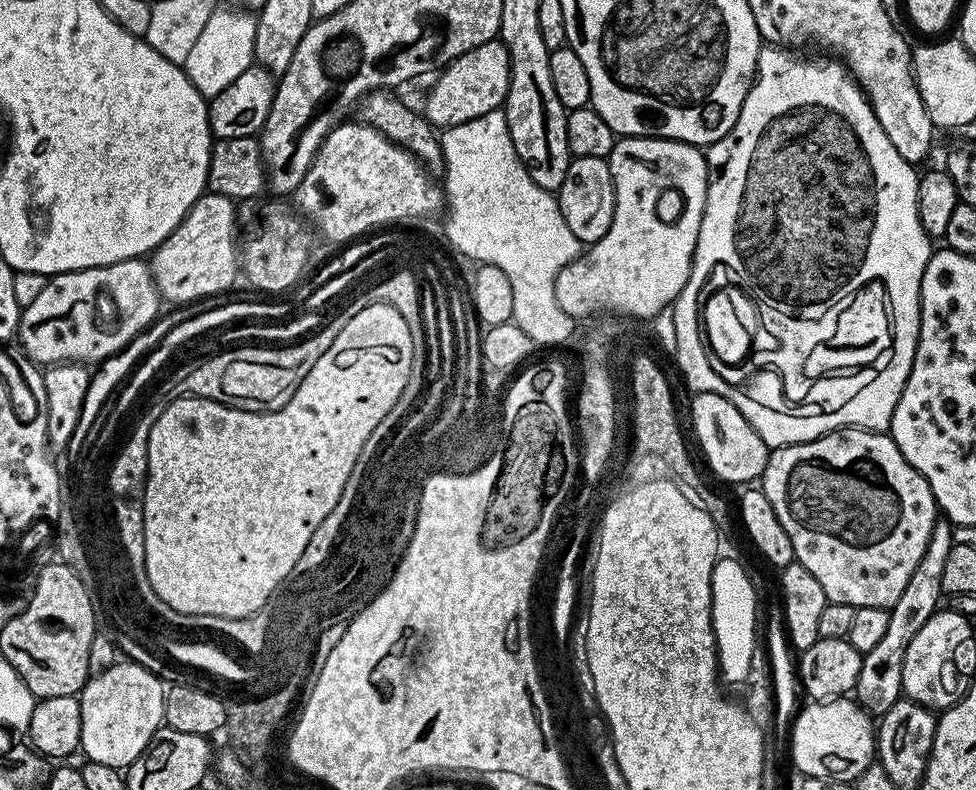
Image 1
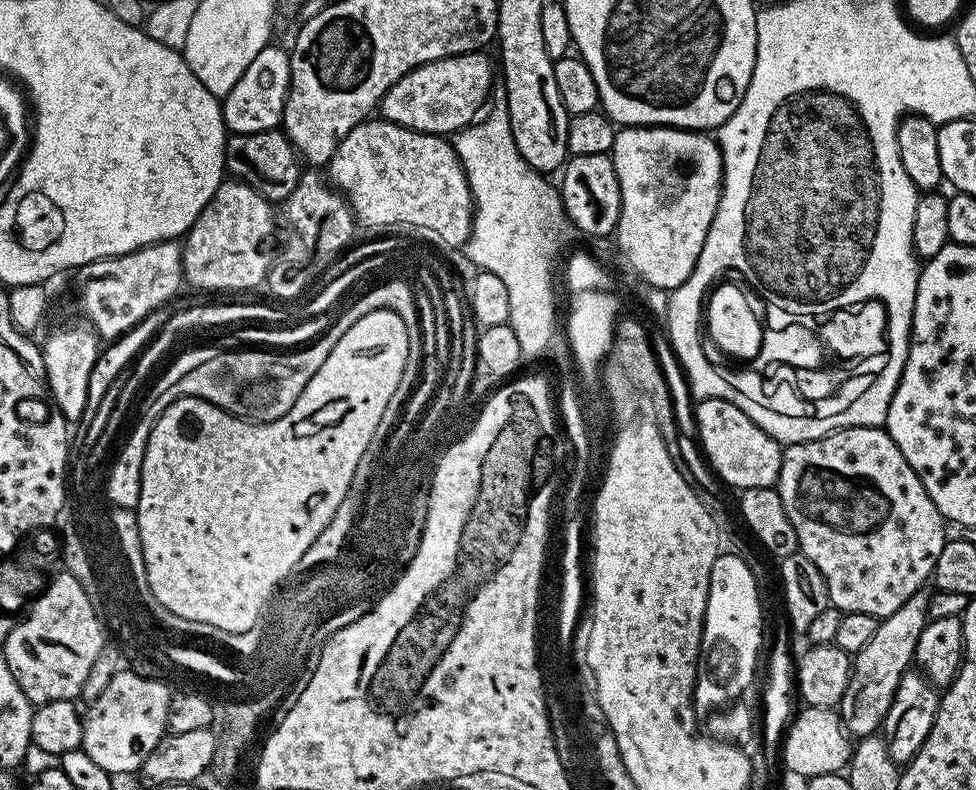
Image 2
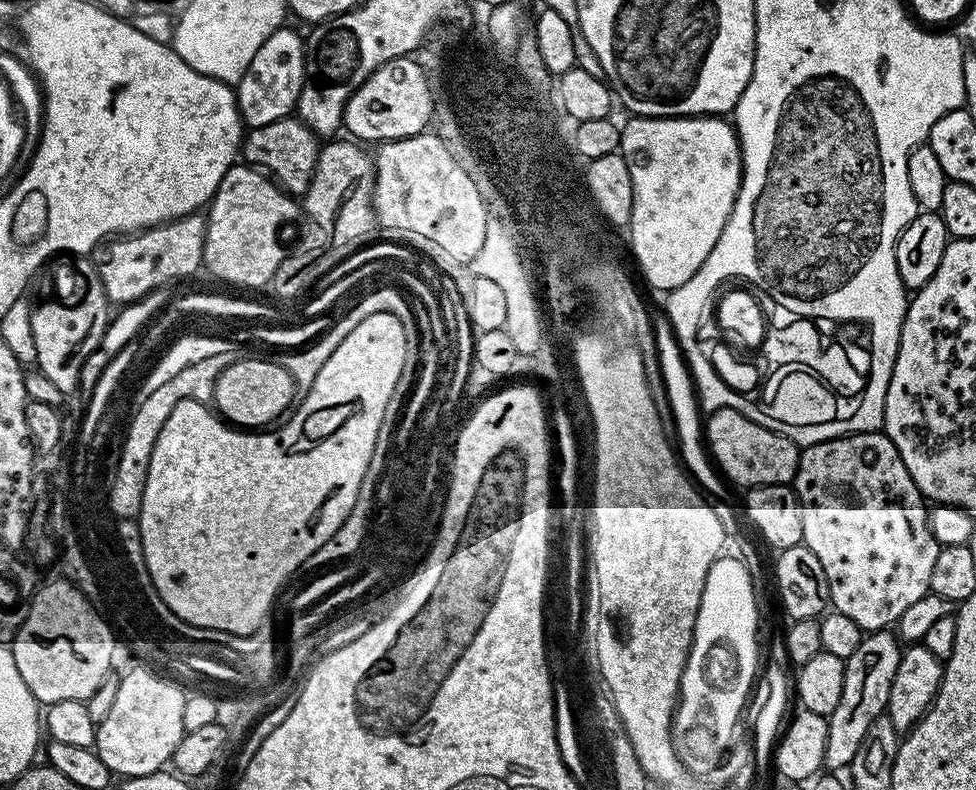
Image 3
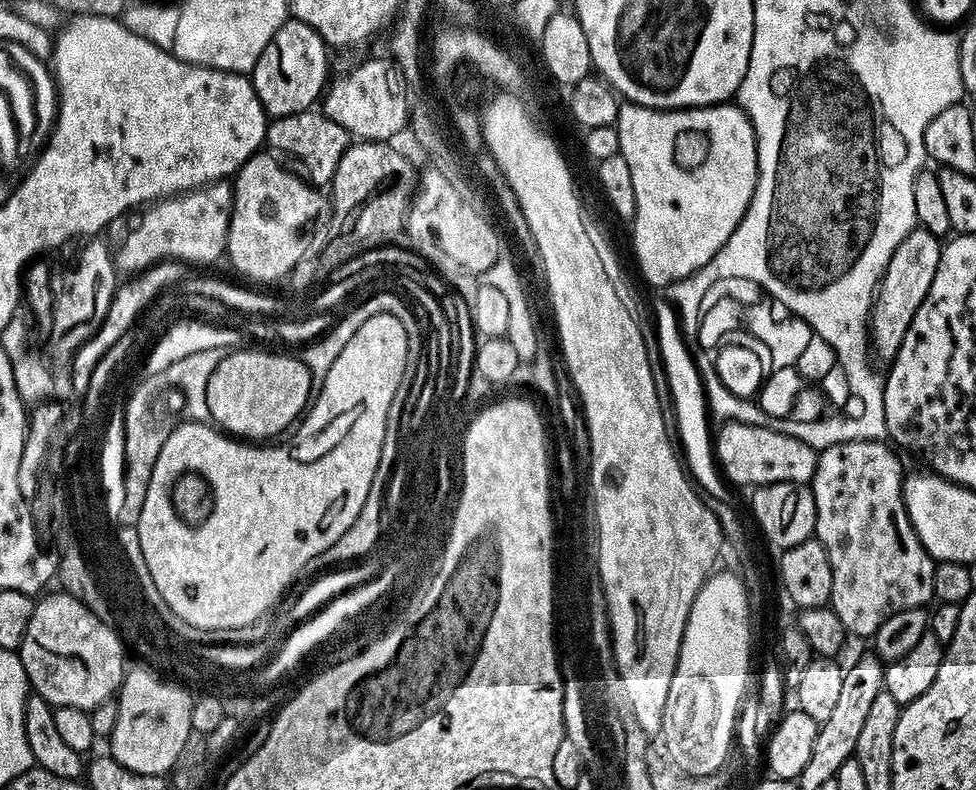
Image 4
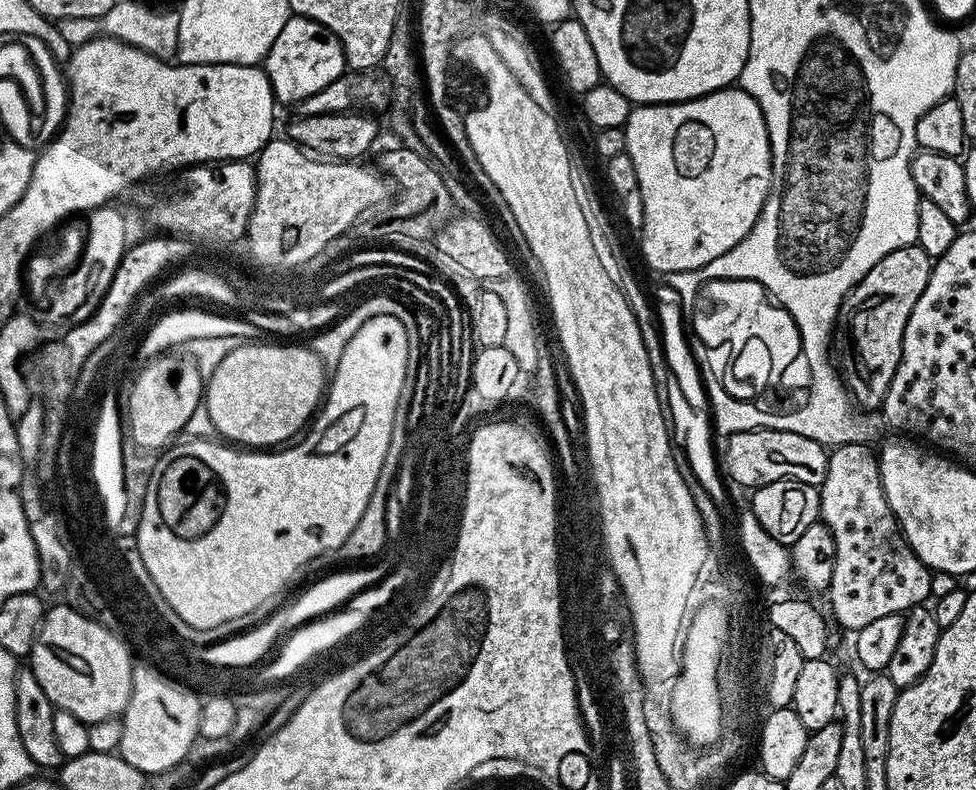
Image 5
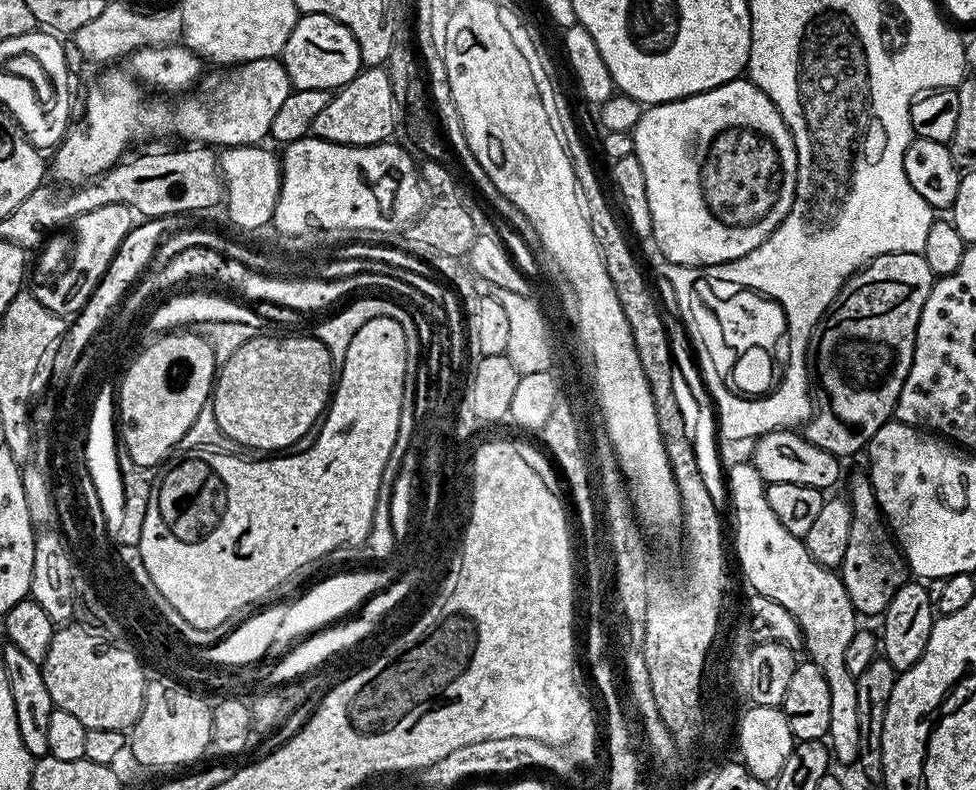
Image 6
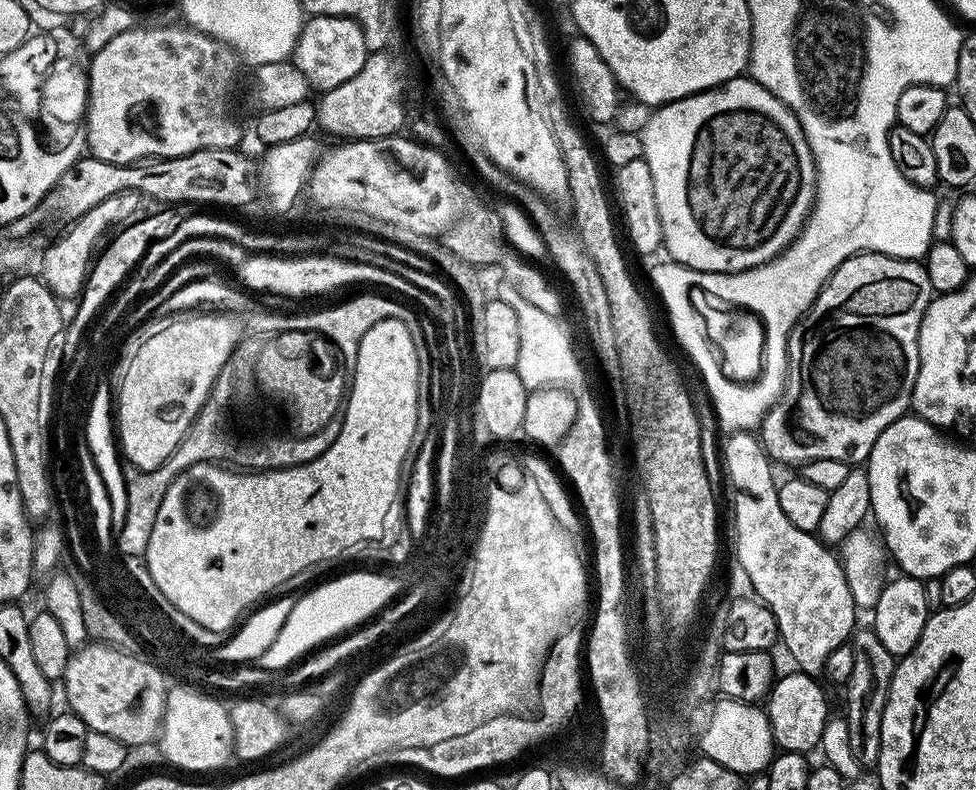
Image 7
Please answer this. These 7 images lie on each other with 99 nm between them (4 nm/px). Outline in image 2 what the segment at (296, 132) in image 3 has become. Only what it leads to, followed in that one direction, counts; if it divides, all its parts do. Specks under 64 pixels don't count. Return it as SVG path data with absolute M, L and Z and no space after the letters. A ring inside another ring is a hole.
M283 131L259 132L258 134L229 135L224 141L224 171L233 180L239 180L241 184L250 186L254 191L263 196L269 202L284 202L288 195L299 184L302 173L302 164L298 154L292 149Z

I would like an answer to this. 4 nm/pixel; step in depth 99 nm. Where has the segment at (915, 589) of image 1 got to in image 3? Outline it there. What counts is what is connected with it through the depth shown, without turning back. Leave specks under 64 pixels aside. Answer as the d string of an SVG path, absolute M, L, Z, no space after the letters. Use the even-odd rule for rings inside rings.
M885 630L865 635L858 650L850 654L844 666L842 702L838 702L838 706L834 706L832 715L827 717L825 769L847 769L854 754L858 754L858 746L862 746L862 738L866 738L866 730L870 730L870 726L879 716L885 715L890 698L890 682L894 682L901 651L901 641L891 631Z

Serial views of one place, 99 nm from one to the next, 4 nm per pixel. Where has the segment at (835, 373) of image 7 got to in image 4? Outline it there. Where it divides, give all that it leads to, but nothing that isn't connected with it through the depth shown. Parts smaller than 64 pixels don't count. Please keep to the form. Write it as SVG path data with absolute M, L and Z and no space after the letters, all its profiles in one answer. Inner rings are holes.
M919 226L913 228L910 234L906 234L906 238L902 238L902 242L894 250L890 262L884 268L884 275L880 278L870 313L870 344L871 347L872 344L876 347L878 355L891 358L900 349L902 338L906 334L918 306L922 306L922 302L930 290L930 282L934 282L934 274L938 270L941 251L941 237L930 234L930 230Z

